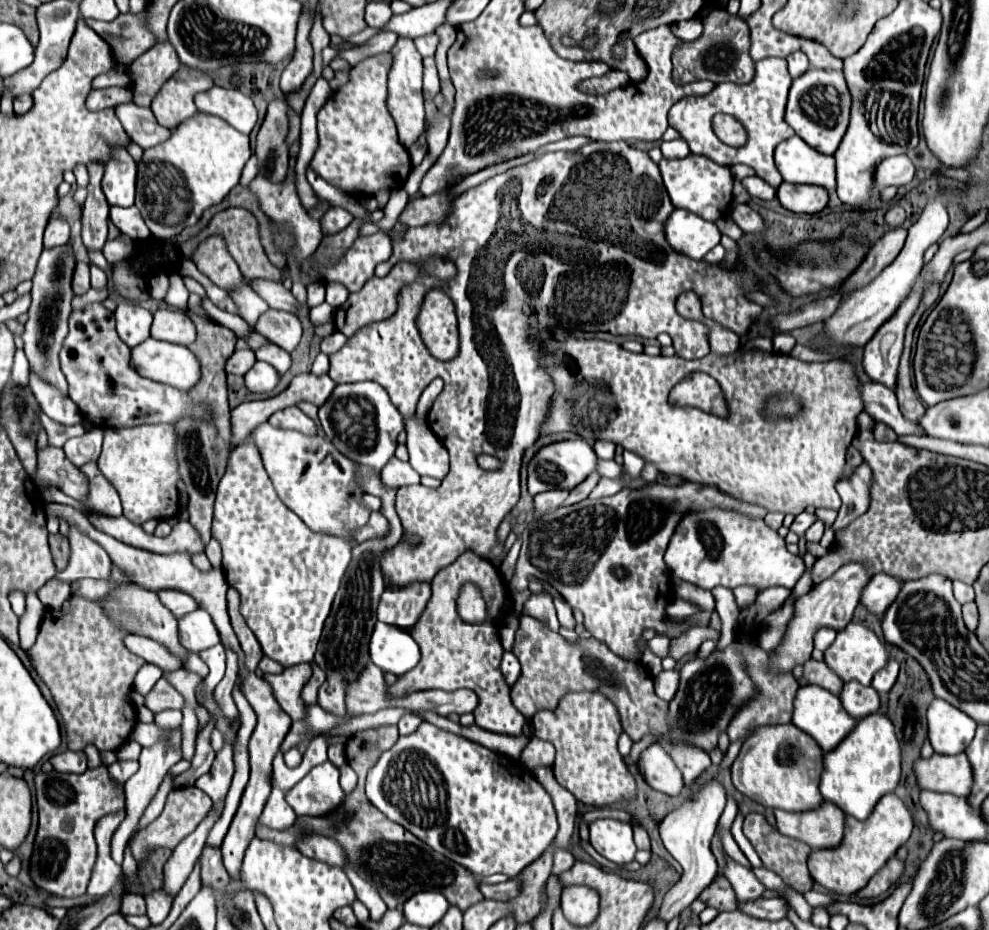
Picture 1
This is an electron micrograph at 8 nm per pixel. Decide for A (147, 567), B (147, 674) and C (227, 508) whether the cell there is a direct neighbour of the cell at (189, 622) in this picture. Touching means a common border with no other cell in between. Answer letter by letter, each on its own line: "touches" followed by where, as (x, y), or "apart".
A: touches (212, 621)
B: apart
C: apart

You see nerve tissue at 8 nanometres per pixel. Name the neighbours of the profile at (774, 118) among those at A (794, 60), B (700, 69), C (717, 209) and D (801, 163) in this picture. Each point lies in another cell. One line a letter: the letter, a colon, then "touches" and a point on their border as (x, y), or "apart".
A: touches (787, 68)
B: touches (738, 82)
C: touches (711, 159)
D: touches (774, 158)

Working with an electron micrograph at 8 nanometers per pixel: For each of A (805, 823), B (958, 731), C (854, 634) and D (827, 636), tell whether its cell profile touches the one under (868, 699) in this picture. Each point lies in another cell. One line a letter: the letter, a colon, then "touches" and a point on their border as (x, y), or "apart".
A: apart
B: apart
C: touches (858, 682)
D: apart

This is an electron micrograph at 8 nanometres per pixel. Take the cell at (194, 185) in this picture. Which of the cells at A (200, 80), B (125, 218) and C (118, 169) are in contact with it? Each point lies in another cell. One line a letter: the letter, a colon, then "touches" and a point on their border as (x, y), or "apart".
A: touches (184, 120)
B: touches (143, 220)
C: touches (135, 183)

